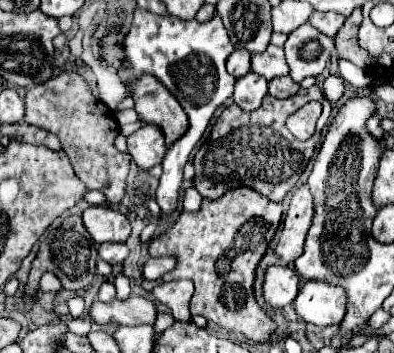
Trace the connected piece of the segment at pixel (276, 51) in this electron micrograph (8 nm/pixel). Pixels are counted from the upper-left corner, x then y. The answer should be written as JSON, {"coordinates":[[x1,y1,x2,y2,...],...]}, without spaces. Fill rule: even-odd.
{"coordinates":[[268,45,266,51,252,55,252,71,270,79,278,75,288,75,289,66,284,59,284,49,276,45]]}

